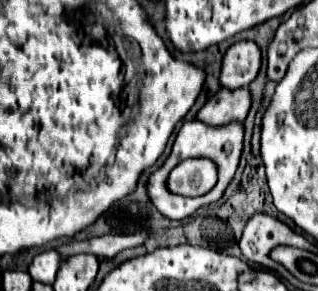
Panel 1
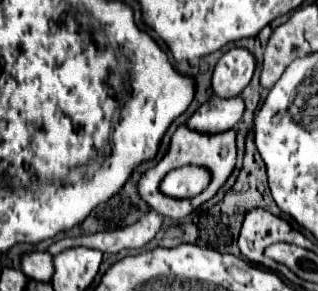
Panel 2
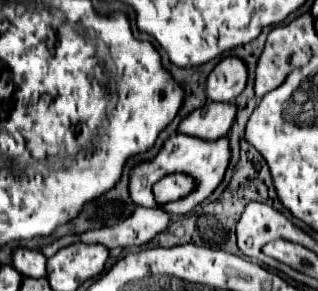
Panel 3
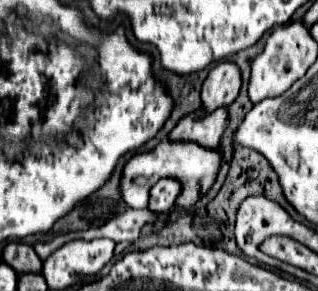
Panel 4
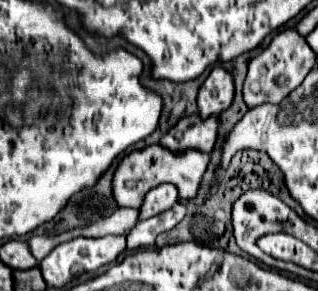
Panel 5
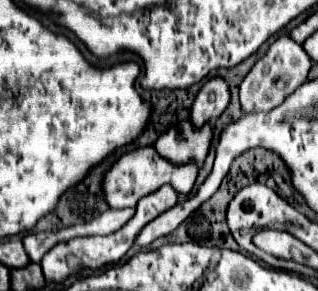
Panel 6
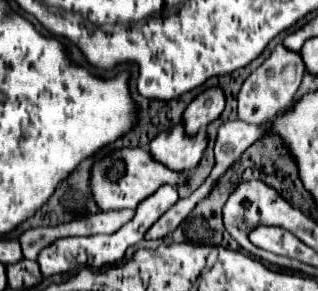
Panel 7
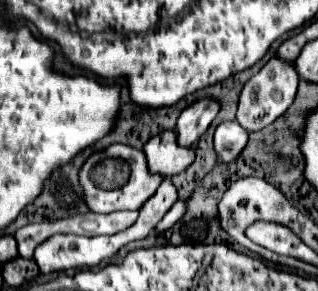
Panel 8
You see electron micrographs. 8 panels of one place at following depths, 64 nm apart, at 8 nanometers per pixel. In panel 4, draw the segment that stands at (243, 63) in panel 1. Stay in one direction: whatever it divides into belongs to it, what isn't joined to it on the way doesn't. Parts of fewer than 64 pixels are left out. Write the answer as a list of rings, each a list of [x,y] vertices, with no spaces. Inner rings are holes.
[[[220,62],[216,68],[210,70],[208,78],[204,80],[204,86],[202,86],[202,102],[204,102],[204,108],[208,112],[216,110],[218,106],[230,106],[238,92],[242,88],[242,74],[240,74],[240,68],[234,64],[234,62]]]

